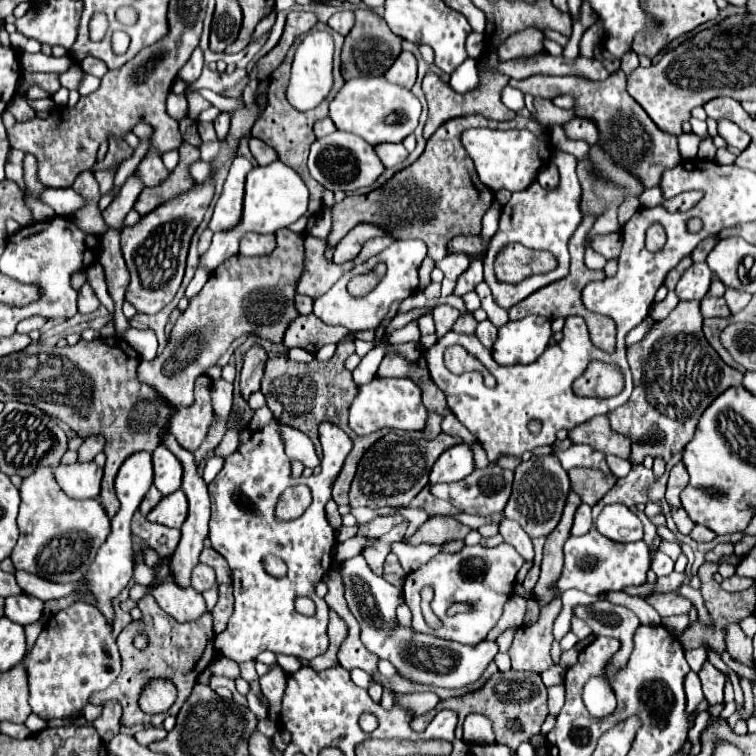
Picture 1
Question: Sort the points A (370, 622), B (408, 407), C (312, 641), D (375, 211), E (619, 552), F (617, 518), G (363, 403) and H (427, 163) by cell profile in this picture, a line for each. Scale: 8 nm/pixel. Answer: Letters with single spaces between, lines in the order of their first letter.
A
B G
C
D H
E
F

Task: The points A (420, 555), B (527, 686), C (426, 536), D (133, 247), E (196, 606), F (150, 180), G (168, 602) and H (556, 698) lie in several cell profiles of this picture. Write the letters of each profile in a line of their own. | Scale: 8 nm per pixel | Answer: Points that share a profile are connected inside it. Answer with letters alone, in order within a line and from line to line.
A
B
C
D
E G
F
H

